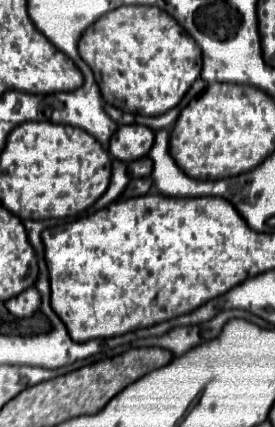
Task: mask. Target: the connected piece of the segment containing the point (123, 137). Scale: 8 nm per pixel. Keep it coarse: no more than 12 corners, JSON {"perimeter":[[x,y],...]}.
{"perimeter":[[138,124],[118,126],[108,152],[132,162],[146,156],[154,132]]}

